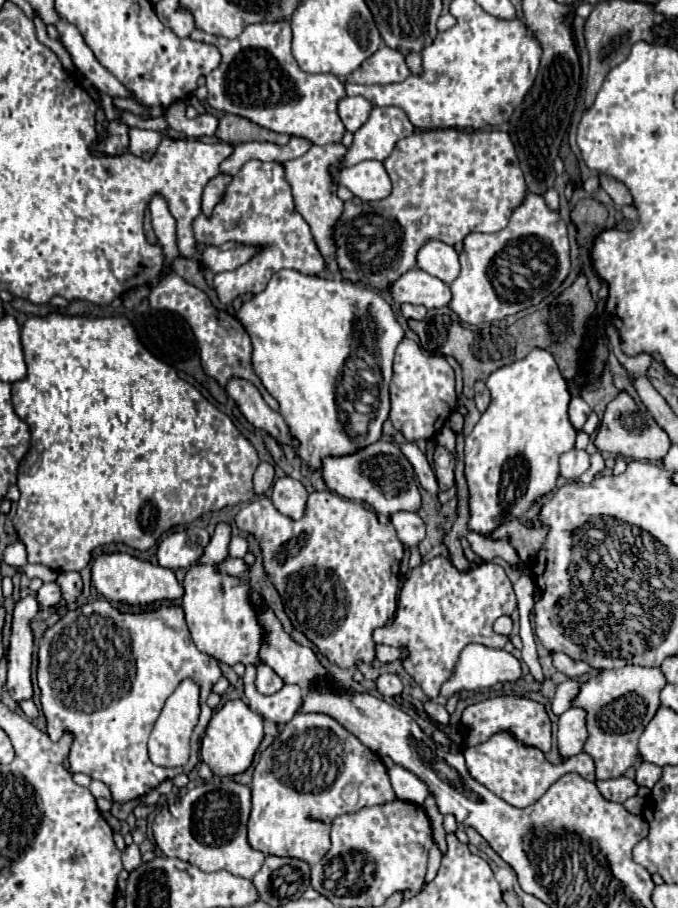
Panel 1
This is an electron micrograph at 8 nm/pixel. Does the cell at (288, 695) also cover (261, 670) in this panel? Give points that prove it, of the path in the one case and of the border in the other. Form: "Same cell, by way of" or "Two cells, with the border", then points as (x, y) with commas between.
Two cells, with the border (255, 666), (256, 674), (254, 685), (256, 686), (256, 689), (260, 693), (262, 693), (262, 695), (273, 695), (274, 693), (277, 693), (285, 684)

